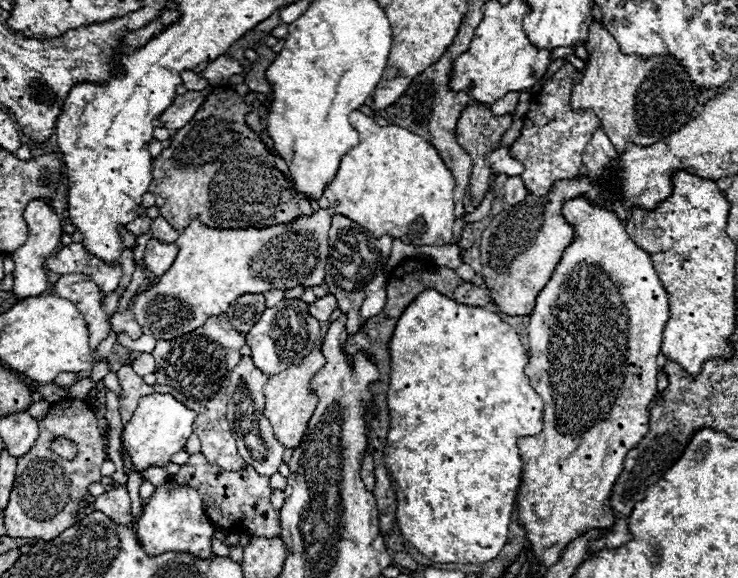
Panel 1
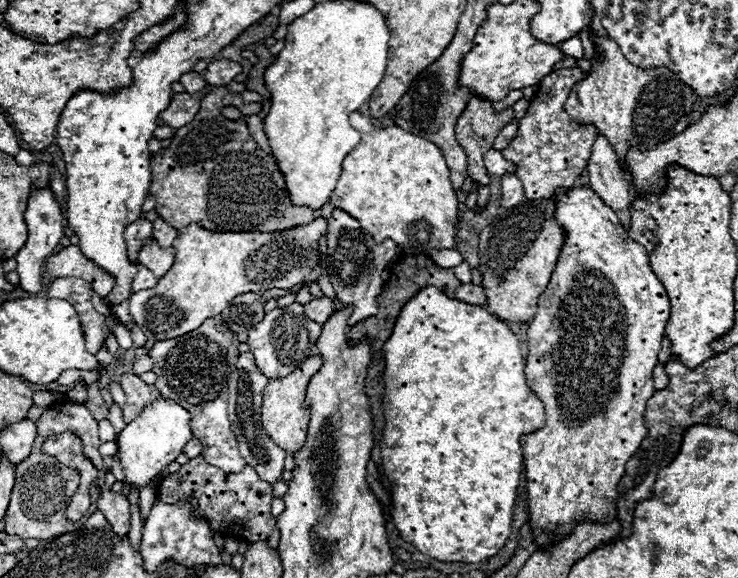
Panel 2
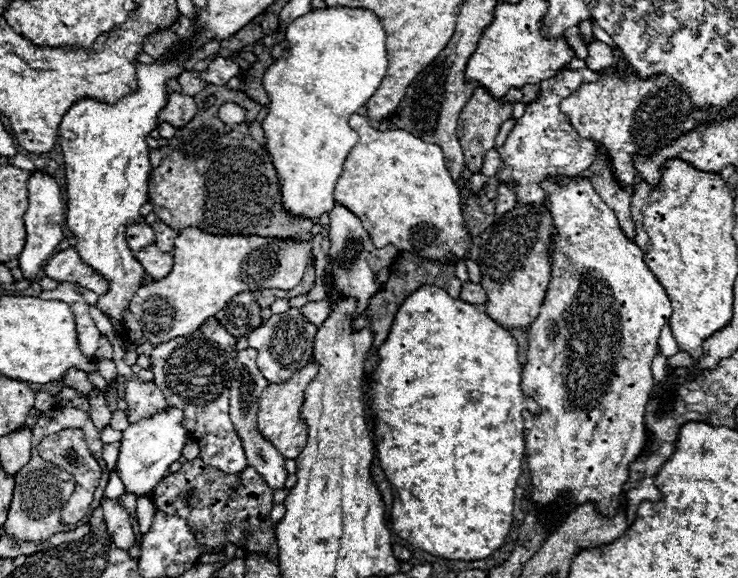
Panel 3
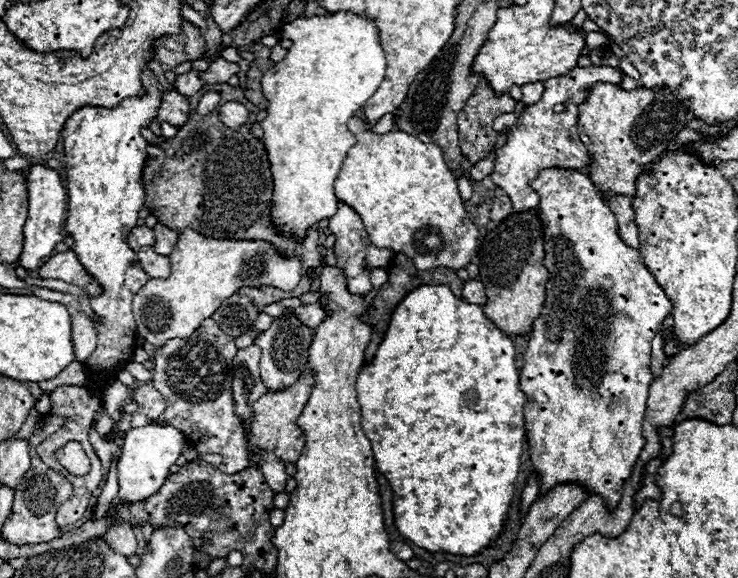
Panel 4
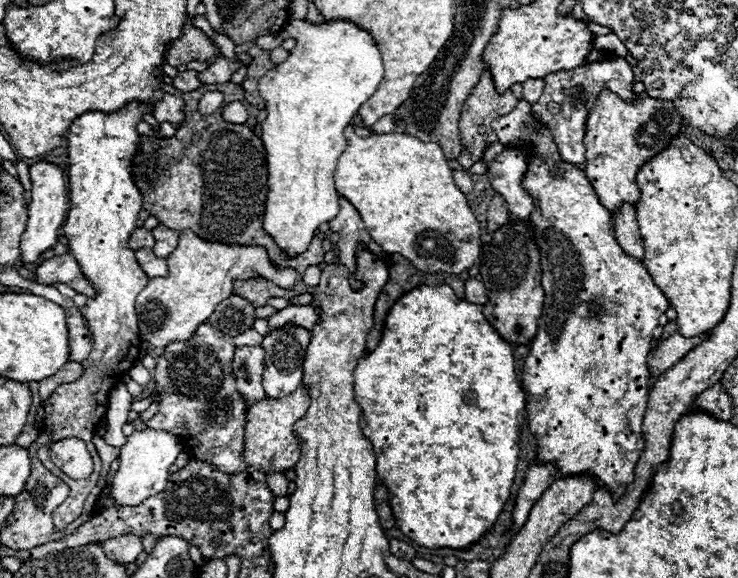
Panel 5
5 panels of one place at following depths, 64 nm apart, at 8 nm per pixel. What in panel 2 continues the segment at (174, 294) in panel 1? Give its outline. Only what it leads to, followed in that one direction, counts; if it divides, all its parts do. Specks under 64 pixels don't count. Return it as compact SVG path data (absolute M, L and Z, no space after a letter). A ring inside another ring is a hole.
M318 216L312 224L282 232L212 232L198 224L180 230L174 244L176 260L166 276L150 290L130 296L130 314L152 340L170 340L196 330L206 318L220 314L238 294L270 288L290 290L300 282L312 284L322 276L320 238L328 222Z

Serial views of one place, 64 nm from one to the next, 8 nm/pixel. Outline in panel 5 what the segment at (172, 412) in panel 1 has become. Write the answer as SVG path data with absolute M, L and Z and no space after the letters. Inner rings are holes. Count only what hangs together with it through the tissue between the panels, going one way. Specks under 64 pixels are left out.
M134 430L128 438L126 444L122 446L120 452L120 466L118 472L114 474L112 480L112 498L120 506L136 506L144 502L146 498L162 492L166 488L168 476L170 476L170 466L178 458L178 454L184 450L180 444L180 438L176 434L170 434L166 430Z

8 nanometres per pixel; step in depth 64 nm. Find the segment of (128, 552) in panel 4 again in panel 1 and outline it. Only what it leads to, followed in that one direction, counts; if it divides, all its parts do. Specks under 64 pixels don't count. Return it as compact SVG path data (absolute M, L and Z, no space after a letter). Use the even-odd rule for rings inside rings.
M116 484L114 490L100 494L94 500L94 508L104 512L112 520L118 520L118 524L130 524L132 522L130 496L128 496L126 486L122 486L122 484Z

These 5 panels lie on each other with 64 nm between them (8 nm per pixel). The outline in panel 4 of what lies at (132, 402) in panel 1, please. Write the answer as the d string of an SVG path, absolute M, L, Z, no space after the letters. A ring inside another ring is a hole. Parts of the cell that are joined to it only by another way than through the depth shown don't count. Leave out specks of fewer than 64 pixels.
M138 384L130 390L132 402L138 404L138 410L132 412L132 426L144 426L148 420L158 418L166 410L164 396L152 384Z

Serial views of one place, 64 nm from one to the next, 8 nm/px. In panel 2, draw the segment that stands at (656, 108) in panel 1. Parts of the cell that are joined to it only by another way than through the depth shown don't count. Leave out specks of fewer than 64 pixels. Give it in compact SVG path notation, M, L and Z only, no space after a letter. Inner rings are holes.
M592 32L592 42L592 68L586 72L586 78L572 88L564 108L572 120L596 124L596 130L608 138L624 168L624 156L630 146L650 150L656 144L680 134L688 126L696 94L668 68L644 70L632 64L612 38L596 36Z

